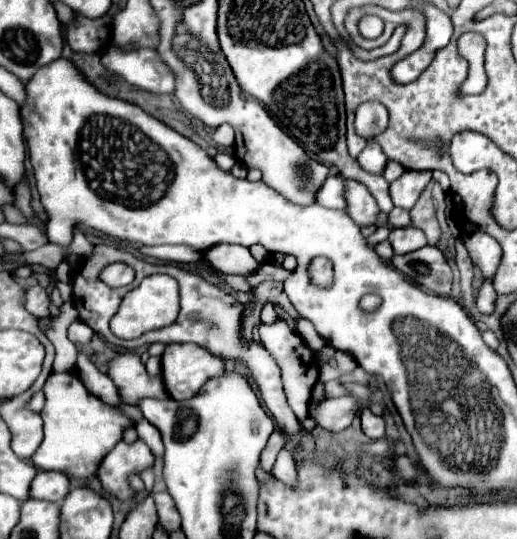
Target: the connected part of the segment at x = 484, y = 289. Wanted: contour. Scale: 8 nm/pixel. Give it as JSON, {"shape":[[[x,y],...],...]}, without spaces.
{"shape":[[[483,279],[479,291],[477,291],[477,309],[481,313],[491,313],[493,311],[493,303],[495,303],[495,289],[493,289],[493,281],[491,279]]]}

